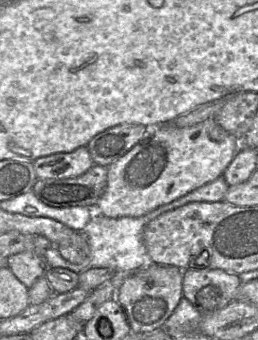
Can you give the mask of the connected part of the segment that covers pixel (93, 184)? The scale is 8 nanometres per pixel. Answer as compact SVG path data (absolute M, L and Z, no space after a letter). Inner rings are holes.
M94 164L85 173L71 178L50 178L35 181L32 191L52 207L88 206L96 208L107 185L108 168Z

